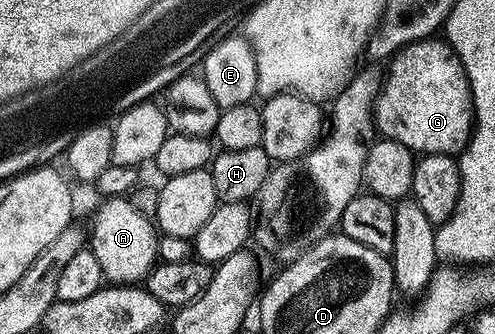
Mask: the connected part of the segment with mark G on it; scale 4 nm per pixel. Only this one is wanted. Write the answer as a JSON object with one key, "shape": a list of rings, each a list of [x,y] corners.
{"shape":[[[420,40],[407,45],[387,62],[388,73],[386,69],[386,76],[375,102],[375,128],[381,138],[396,140],[416,155],[425,153],[459,155],[467,147],[474,128],[472,88],[455,49],[447,40],[436,40]]]}

